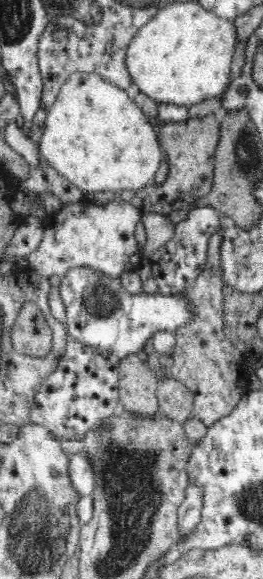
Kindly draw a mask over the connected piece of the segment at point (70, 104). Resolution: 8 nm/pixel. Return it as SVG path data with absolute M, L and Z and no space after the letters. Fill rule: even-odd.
M83 72L70 74L68 81L61 86L61 90L59 90L59 94L57 94L57 100L53 102L51 110L46 114L45 128L41 140L39 140L38 148L40 155L43 155L43 157L48 160L48 164L60 175L60 177L67 178L69 182L79 187L86 198L93 192L120 192L122 190L139 190L139 188L145 188L145 186L154 182L160 166L161 156L163 156L163 153L161 153L161 145L159 145L158 132L153 129L153 120L149 120L145 117L141 108L133 101L133 92L123 90L122 88L111 84L101 75Z

